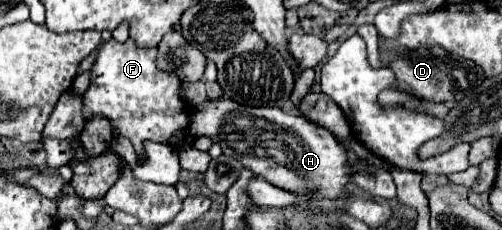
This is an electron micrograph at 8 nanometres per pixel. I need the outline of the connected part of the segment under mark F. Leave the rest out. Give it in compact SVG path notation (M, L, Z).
M111 39L99 49L89 91L83 95L83 117L87 121L93 115L109 119L113 135L121 135L133 143L139 165L147 161L145 141L169 145L169 139L185 131L191 119L189 105L181 97L181 81L175 73L157 67L157 47L139 49L131 39L125 43Z

